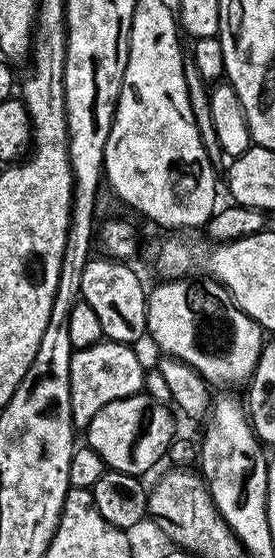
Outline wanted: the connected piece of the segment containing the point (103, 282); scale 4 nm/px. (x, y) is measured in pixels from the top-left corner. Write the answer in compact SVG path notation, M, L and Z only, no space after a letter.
M91 257L88 265L84 265L84 273L80 281L81 302L92 305L92 310L100 320L103 336L109 342L137 344L137 339L147 334L147 288L142 288L142 279L130 268L129 262L119 261L114 257L105 258Z

